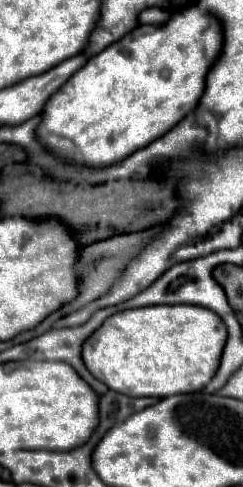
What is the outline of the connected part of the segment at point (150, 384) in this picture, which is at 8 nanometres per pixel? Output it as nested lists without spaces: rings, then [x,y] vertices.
[[[144,306],[138,310],[124,310],[104,320],[82,346],[82,360],[90,374],[104,382],[110,390],[126,396],[152,396],[166,398],[172,394],[198,392],[214,376],[222,344],[226,342],[226,326],[220,316],[202,306]]]

